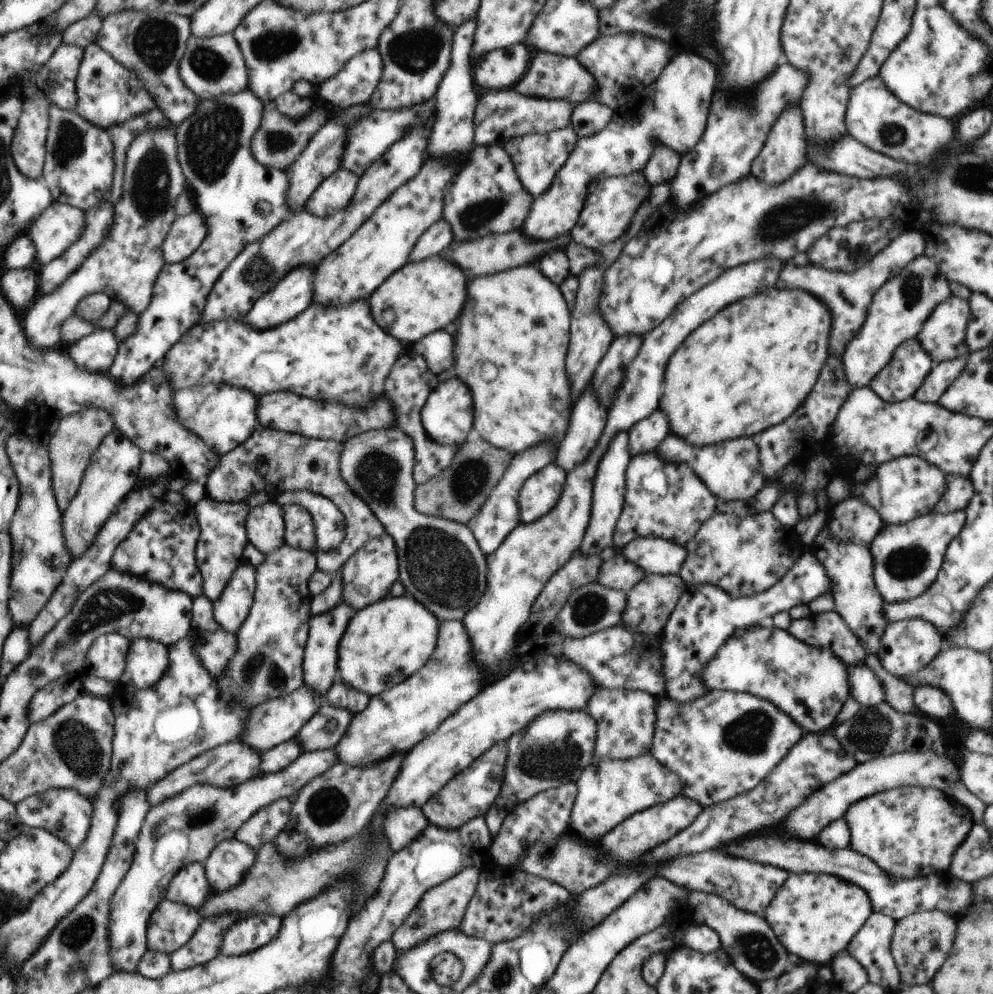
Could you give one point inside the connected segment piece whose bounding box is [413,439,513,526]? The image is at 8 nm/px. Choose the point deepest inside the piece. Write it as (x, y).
(458, 493)

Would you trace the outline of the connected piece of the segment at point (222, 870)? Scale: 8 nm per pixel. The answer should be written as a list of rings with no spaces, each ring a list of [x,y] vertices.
[[[236,838],[218,843],[205,860],[207,879],[213,892],[223,893],[238,887],[254,866],[254,848]]]

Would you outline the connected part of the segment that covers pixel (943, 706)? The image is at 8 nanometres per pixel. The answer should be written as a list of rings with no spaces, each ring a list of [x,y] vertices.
[[[921,684],[913,690],[913,704],[916,710],[930,718],[946,718],[953,712],[953,702],[939,688]]]

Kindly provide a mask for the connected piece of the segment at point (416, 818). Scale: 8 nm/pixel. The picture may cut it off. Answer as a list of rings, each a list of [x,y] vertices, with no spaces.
[[[418,808],[388,810],[383,825],[392,854],[405,849],[414,838],[425,831],[429,824],[423,810]]]

